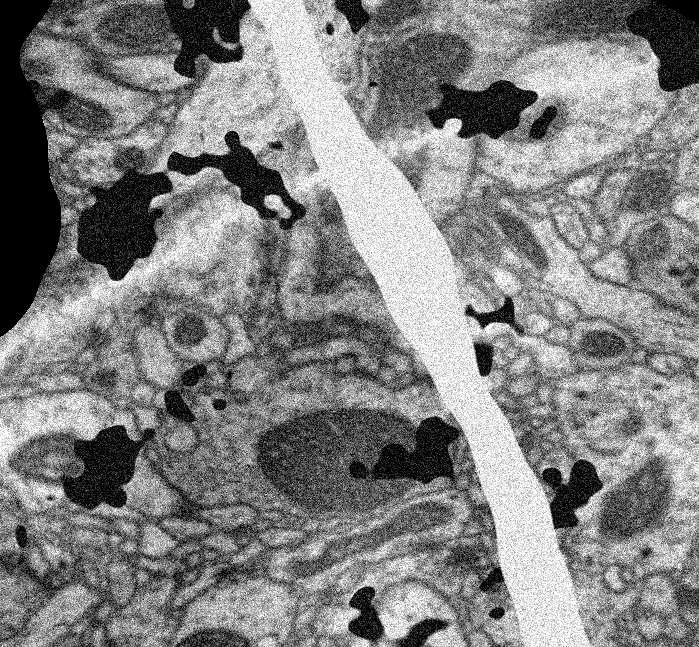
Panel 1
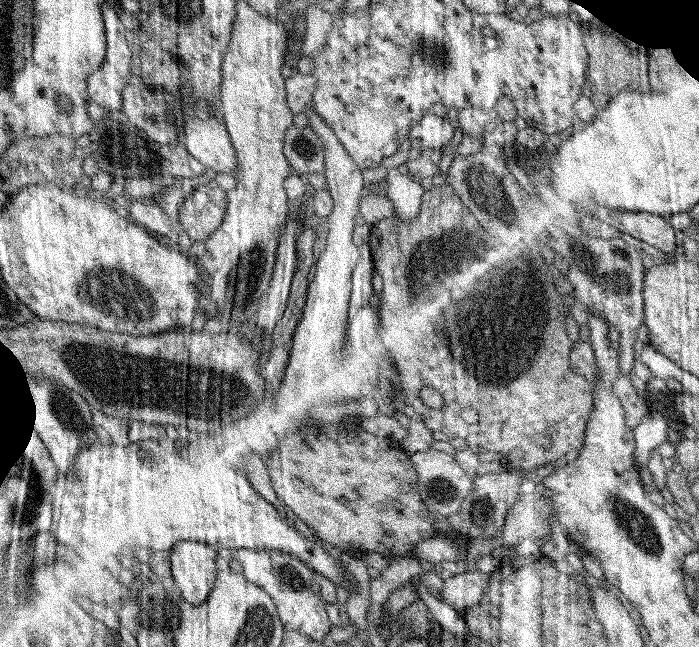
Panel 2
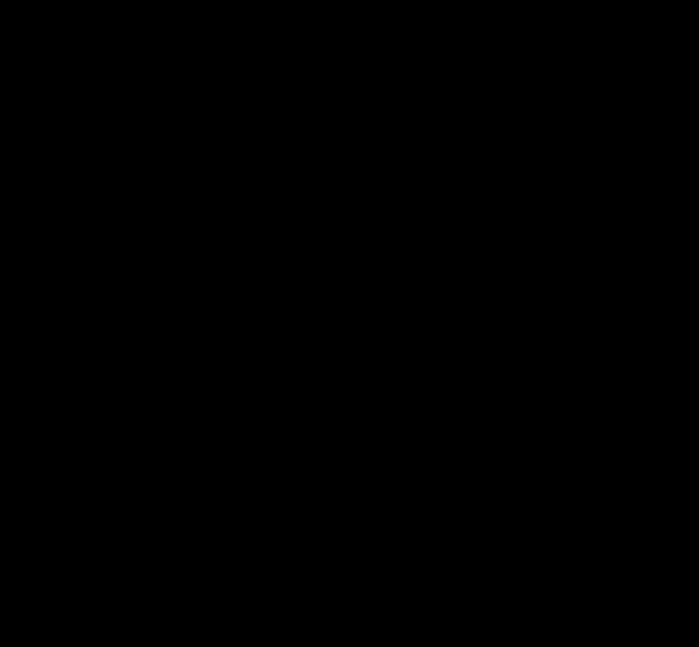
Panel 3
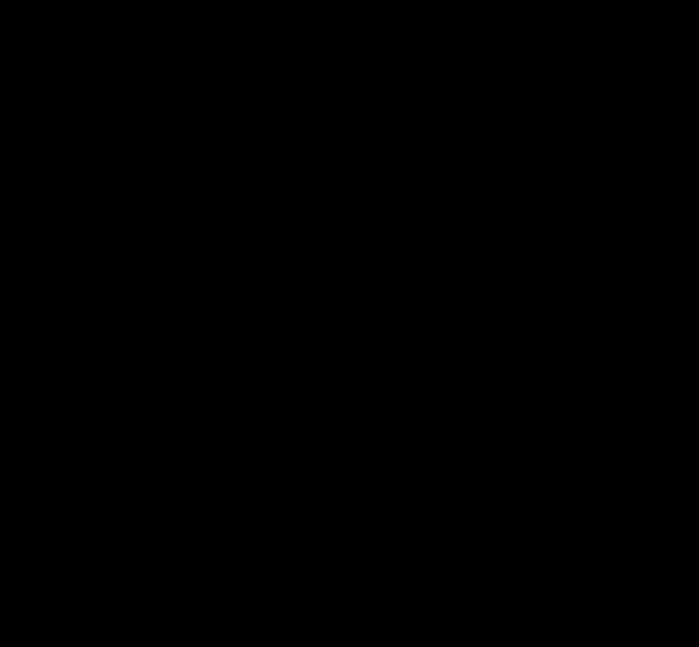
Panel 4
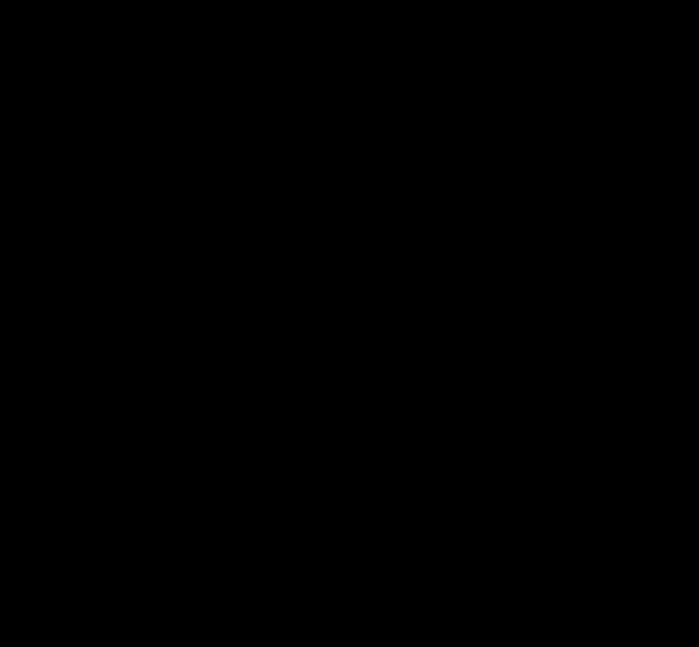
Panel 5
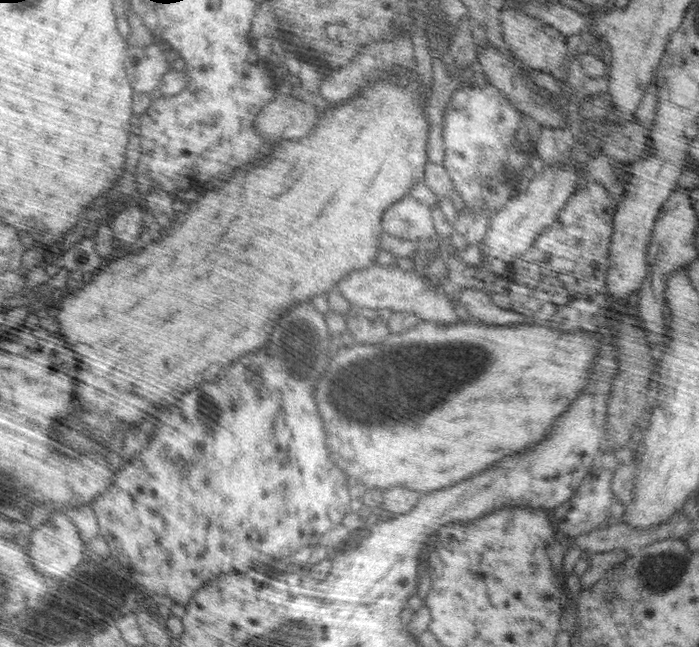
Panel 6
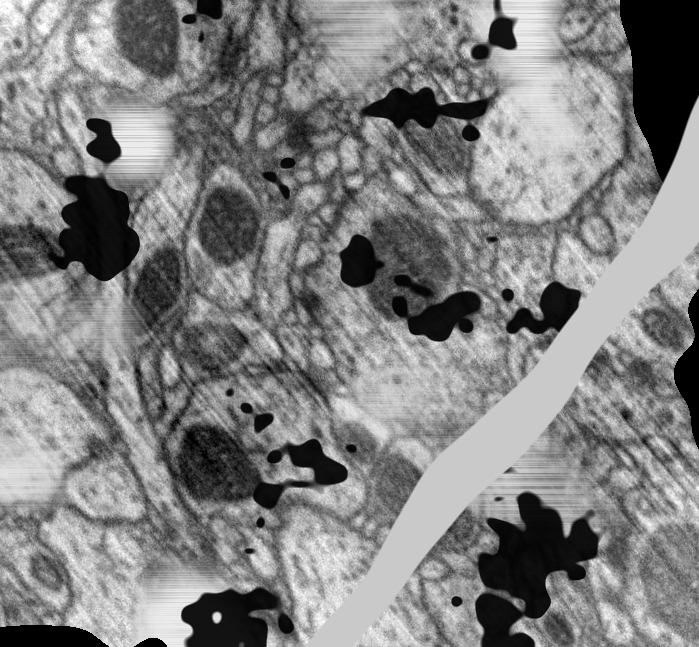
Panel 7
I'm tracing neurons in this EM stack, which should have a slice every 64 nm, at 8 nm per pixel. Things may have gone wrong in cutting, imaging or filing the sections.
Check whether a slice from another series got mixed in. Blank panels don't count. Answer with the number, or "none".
6

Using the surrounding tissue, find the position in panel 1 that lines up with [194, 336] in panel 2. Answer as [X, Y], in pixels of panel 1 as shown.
[461, 157]

